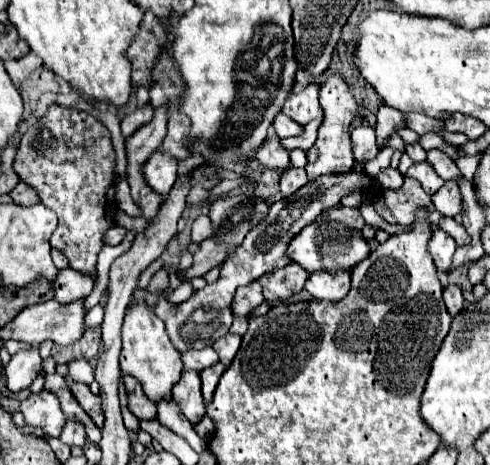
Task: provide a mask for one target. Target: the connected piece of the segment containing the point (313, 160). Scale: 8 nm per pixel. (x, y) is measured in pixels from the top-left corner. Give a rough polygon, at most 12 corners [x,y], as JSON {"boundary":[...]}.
{"boundary":[[340,72],[320,86],[324,122],[308,152],[308,182],[352,170],[348,128],[358,106]]}

